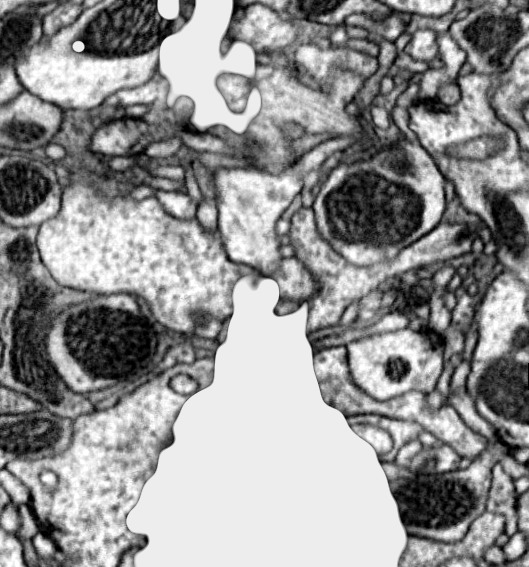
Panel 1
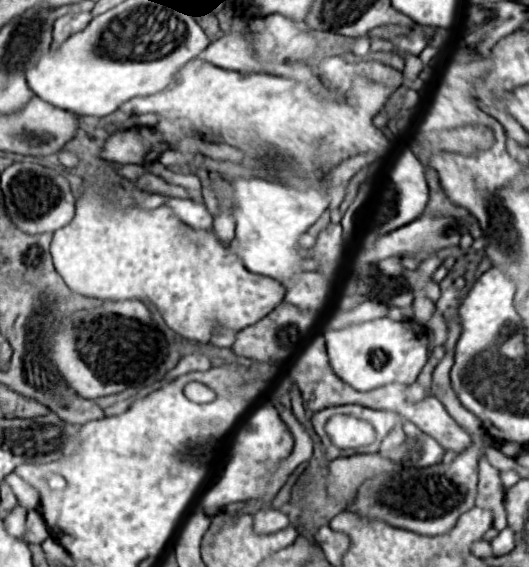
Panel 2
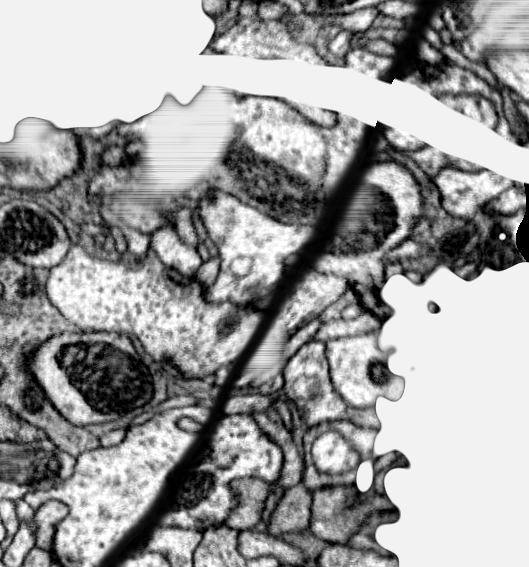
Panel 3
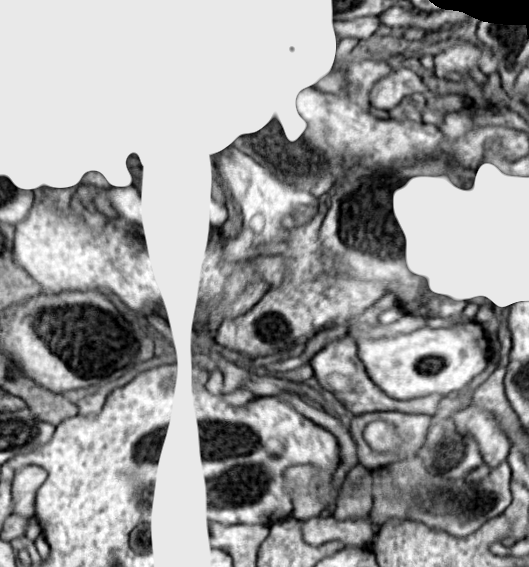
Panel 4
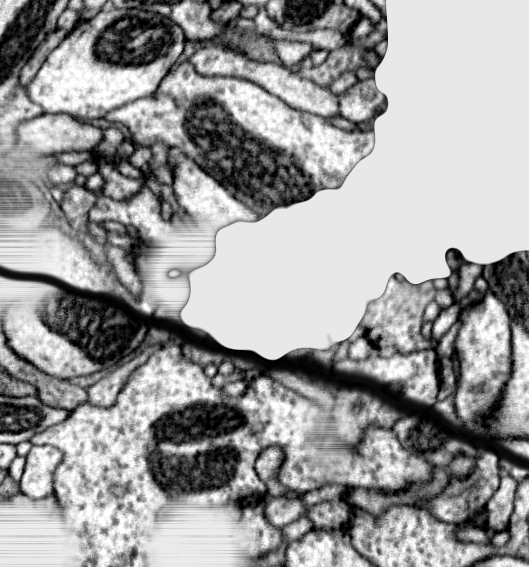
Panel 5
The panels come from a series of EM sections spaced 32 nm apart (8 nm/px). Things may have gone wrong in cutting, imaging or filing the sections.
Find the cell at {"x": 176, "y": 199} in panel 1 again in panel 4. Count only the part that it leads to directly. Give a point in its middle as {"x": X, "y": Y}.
{"x": 128, "y": 201}

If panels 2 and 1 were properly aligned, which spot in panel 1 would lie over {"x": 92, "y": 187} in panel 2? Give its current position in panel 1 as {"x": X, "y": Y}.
{"x": 78, "y": 179}

